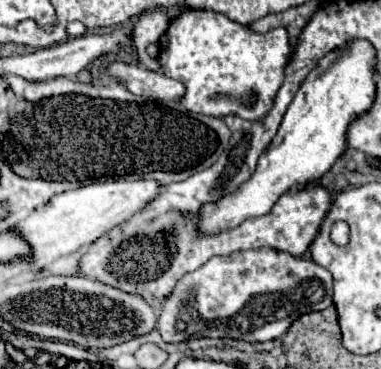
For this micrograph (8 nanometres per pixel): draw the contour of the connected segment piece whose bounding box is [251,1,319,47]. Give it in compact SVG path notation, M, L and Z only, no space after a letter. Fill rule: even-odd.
M309 1L309 3L303 3L303 5L297 5L297 7L291 7L287 11L281 11L281 13L271 13L271 15L265 15L257 21L251 23L251 29L257 31L257 33L265 33L265 31L271 31L275 27L285 27L289 31L289 37L291 37L291 45L295 47L297 43L297 37L301 35L303 27L307 25L307 21L311 19L313 11L319 7L319 1Z

